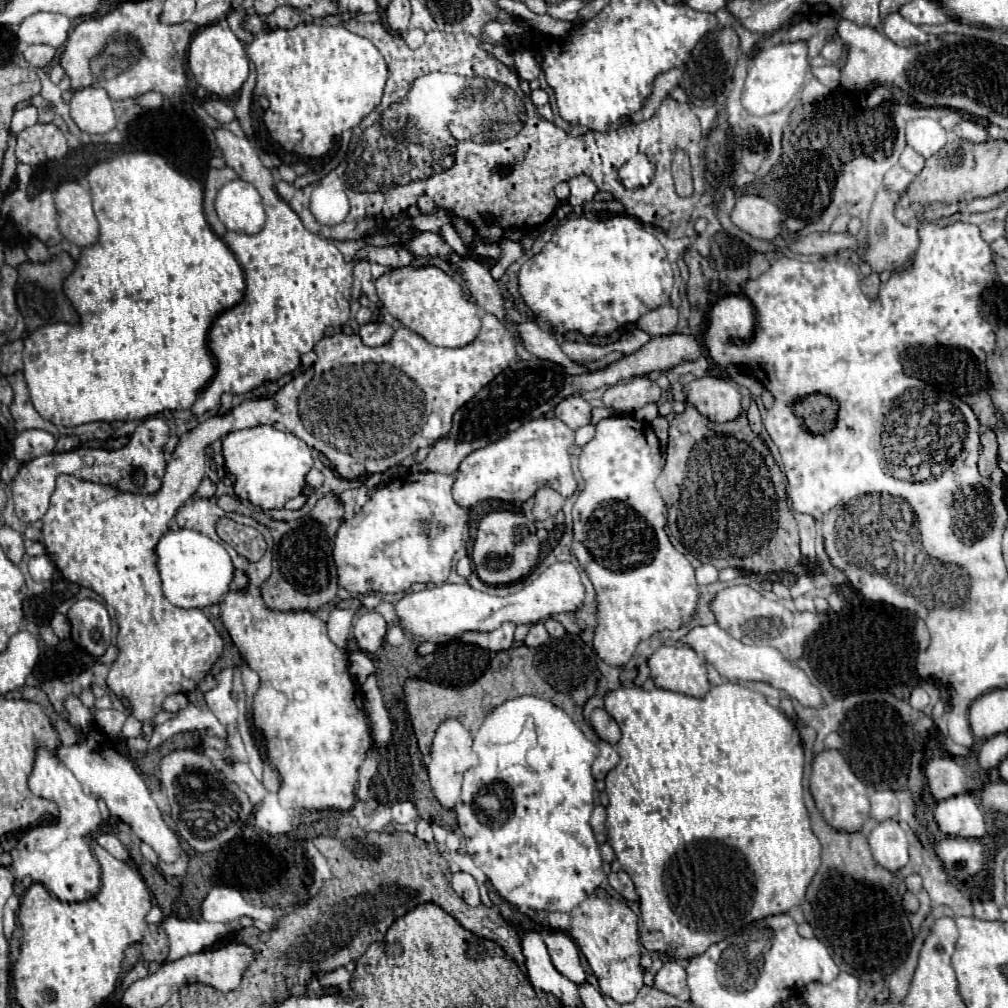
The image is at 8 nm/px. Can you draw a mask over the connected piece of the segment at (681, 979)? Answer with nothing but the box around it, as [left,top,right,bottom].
[655,961,689,1001]

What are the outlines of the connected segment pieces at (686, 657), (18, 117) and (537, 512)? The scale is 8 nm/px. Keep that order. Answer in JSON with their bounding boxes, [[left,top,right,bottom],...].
[[649,647,711,697],[11,107,37,133],[533,487,565,521]]

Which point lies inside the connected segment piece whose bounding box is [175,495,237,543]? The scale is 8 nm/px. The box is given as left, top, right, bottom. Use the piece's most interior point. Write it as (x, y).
(200, 514)

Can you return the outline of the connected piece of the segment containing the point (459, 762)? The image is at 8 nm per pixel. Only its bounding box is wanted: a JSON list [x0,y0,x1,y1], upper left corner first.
[427,719,479,807]

